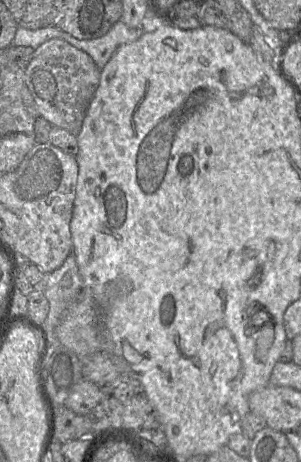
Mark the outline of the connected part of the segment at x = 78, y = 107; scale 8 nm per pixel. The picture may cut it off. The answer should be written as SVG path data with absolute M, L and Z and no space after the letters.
M59 38L50 39L37 47L24 68L24 83L35 100L39 117L73 135L81 130L99 81L100 70L92 58Z

